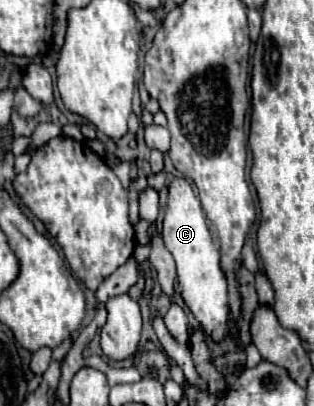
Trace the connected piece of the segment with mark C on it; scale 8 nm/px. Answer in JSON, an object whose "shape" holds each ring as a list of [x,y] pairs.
{"shape":[[[172,179],[168,187],[168,203],[162,227],[162,239],[166,249],[176,259],[178,293],[202,325],[204,333],[214,341],[220,341],[228,333],[228,283],[220,271],[220,253],[210,237],[202,207],[186,179]]]}

